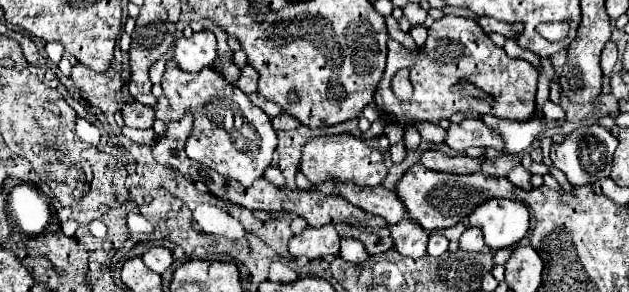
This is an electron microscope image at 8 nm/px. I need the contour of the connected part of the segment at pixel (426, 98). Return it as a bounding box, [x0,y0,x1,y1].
[373,16,537,124]

